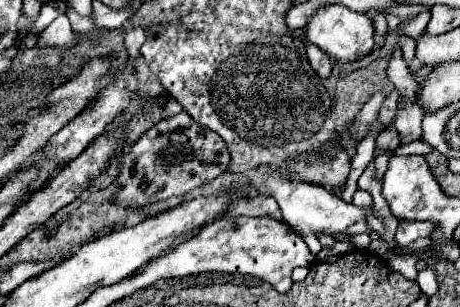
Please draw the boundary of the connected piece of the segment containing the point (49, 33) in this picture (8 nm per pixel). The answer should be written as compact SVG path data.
M57 16L43 32L37 46L61 46L71 48L75 42L75 34L71 30L71 24L67 22L67 16Z

